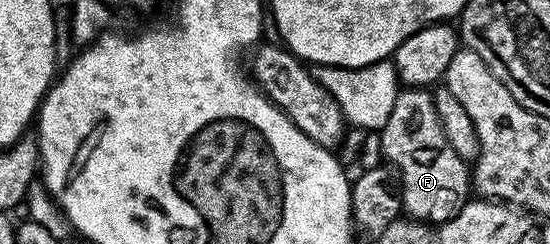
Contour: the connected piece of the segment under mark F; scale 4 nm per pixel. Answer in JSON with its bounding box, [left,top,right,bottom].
[379,88,471,220]

